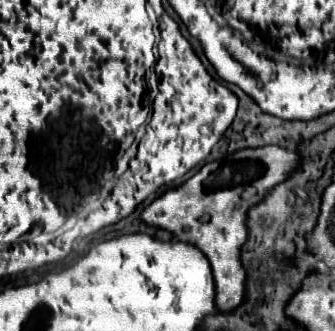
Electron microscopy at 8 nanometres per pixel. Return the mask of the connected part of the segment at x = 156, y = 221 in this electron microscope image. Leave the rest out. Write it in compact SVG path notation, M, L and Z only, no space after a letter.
M261 146L237 150L225 158L205 164L195 176L183 182L179 188L165 192L161 198L153 200L145 212L145 224L165 228L175 234L177 240L193 242L199 246L213 268L217 304L221 310L231 312L245 300L245 268L241 264L241 248L247 240L247 212L251 206L265 200L265 196L301 164L297 148L281 146Z

